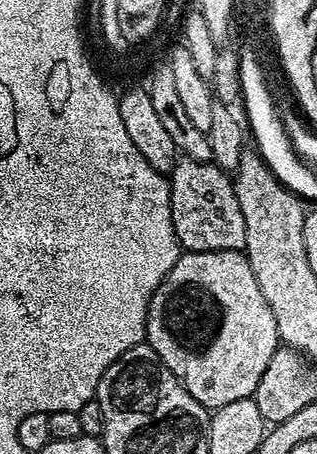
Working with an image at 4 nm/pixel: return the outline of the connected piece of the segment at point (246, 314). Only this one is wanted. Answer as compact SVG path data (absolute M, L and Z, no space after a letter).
M239 249L182 252L151 299L145 341L181 380L183 388L210 411L227 407L227 403L235 403L235 399L252 397L259 387L259 379L263 379L263 371L267 371L267 363L271 363L271 355L275 355L279 347L275 315L271 315L271 307L267 307L267 299L263 299L263 291L259 291L259 279L255 279L248 257Z

